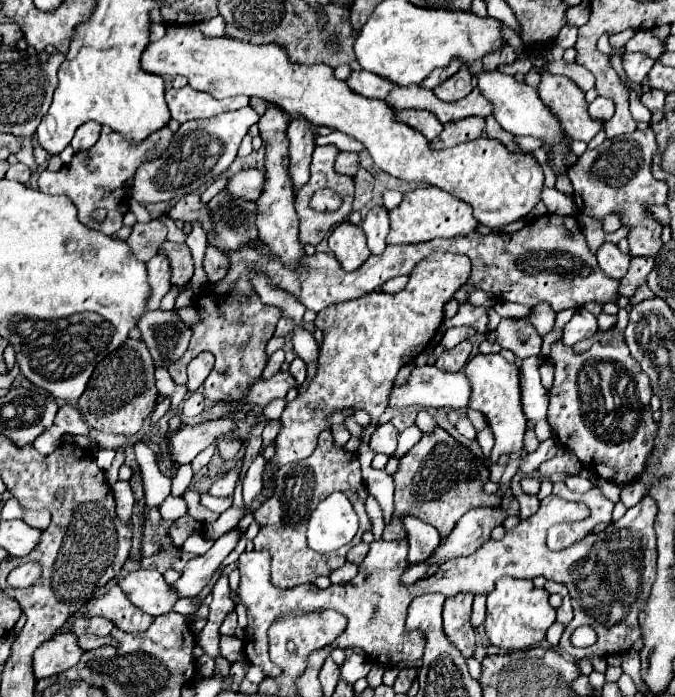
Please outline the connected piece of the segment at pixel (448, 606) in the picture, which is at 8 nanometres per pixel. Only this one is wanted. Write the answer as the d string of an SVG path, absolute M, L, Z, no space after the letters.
M459 593L455 597L449 597L443 605L443 631L465 657L471 657L475 647L475 631L469 623L471 603L471 593Z

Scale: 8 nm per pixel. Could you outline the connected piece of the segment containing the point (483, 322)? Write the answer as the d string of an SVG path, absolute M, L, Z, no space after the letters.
M463 303L457 311L455 317L445 319L439 329L438 334L435 334L434 338L439 335L439 341L443 337L445 332L450 327L467 325L467 327L473 327L477 333L487 333L487 325L489 325L489 315L487 315L487 307L475 307L471 303Z

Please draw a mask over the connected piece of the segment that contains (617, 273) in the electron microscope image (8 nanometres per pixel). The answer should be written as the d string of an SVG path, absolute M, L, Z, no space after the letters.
M603 243L597 251L597 261L599 261L599 267L605 275L609 275L611 279L621 281L627 275L631 257L627 253L621 253L617 245Z

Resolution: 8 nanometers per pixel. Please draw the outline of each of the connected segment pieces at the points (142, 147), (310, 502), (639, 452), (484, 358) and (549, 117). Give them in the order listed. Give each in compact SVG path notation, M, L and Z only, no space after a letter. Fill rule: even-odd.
M105 125L101 129L99 141L91 149L75 153L73 161L57 173L41 171L37 185L47 195L67 195L75 203L75 207L79 211L79 221L83 225L87 225L95 231L101 231L105 235L113 235L115 231L119 231L123 227L123 215L119 213L119 203L125 201L125 191L123 191L125 181L135 173L135 169L145 159L155 159L161 151L165 151L171 135L173 135L171 129L159 129L159 131L151 133L151 137L147 137L147 141L139 141L139 145L131 145L131 141L127 141L127 137L123 137L123 133L115 133L113 129L107 129L107 125ZM153 145L157 145L157 149L151 157L147 157L149 149ZM95 209L107 209L107 217L103 221L93 219Z
M331 431L319 433L317 449L311 453L311 457L295 465L283 465L281 469L277 469L273 473L273 485L275 489L269 495L269 499L265 499L253 513L255 521L261 527L253 543L257 551L267 551L271 555L271 583L275 587L297 587L303 583L315 583L319 575L329 577L335 569L345 565L349 549L361 543L363 533L373 529L371 519L365 511L365 501L369 493L361 477L357 453L351 453L345 447L337 447ZM333 491L345 493L347 499L353 503L359 515L359 533L355 535L355 541L343 545L335 553L321 555L307 547L307 517L311 517L311 509L315 509L315 505L319 505L319 501L323 501L323 497L329 497Z
M559 339L559 341L555 341L555 343L551 345L551 353L549 353L547 359L555 365L553 387L549 389L549 409L547 409L547 419L549 419L551 427L553 427L553 431L557 433L557 441L559 441L565 449L573 451L573 453L579 457L581 465L587 467L589 471L593 471L597 477L601 477L601 479L605 479L605 481L613 481L613 479L619 477L619 483L617 483L617 485L627 485L627 483L635 481L635 479L639 477L639 473L643 473L643 469L647 467L645 461L647 461L647 457L651 457L651 449L655 447L655 433L659 431L659 425L653 421L653 411L651 411L651 407L649 407L649 399L651 399L651 395L653 395L651 381L649 381L649 377L641 371L641 365L631 357L627 345L623 343L623 347L621 347L621 343L619 343L619 349L613 349L613 343L611 343L611 347L603 347L603 345L597 343L597 345L593 345L591 349L583 351L583 353L575 353L573 347L567 347L567 345L563 343L563 339Z
M499 353L497 355L475 355L465 365L465 373L473 385L469 407L481 411L487 417L487 423L495 435L495 447L491 451L490 463L494 464L501 455L519 453L523 449L523 435L525 435L525 423L527 423L521 411L519 367L509 363Z
M481 71L479 73L479 79L477 79L477 87L495 105L495 115L493 117L497 119L497 123L505 131L509 131L511 135L531 135L531 137L539 139L541 141L541 147L547 153L549 167L555 173L555 177L567 173L567 169L569 169L567 155L573 153L571 147L569 147L569 141L571 139L563 133L563 129L561 129L559 119L555 117L555 113L551 113L551 109L547 109L543 105L537 89L529 87L527 83L519 83L511 75L505 75L501 71L491 71L491 73Z

